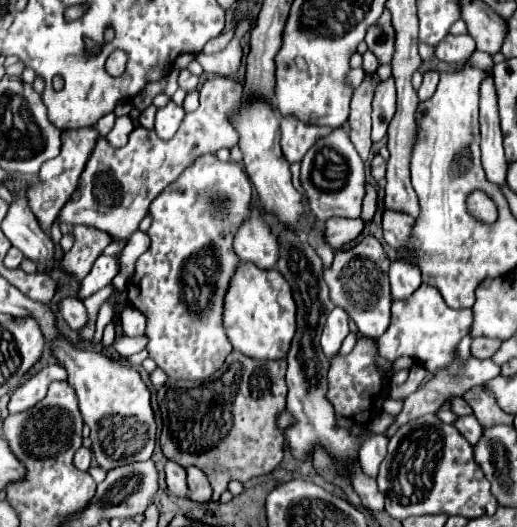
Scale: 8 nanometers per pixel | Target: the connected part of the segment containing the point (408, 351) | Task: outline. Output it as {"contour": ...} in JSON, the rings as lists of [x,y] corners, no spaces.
{"contour":[[[422,283],[418,291],[414,291],[408,299],[392,303],[392,321],[388,331],[382,337],[378,337],[378,349],[380,355],[390,363],[406,355],[420,361],[430,373],[436,373],[454,363],[456,347],[460,339],[468,335],[470,327],[472,327],[472,309],[454,311],[446,307],[438,289]]]}

